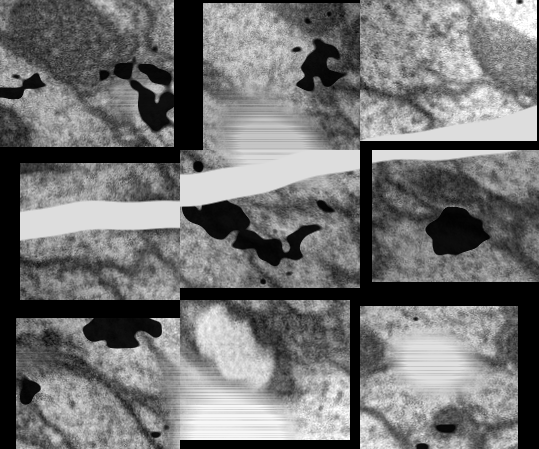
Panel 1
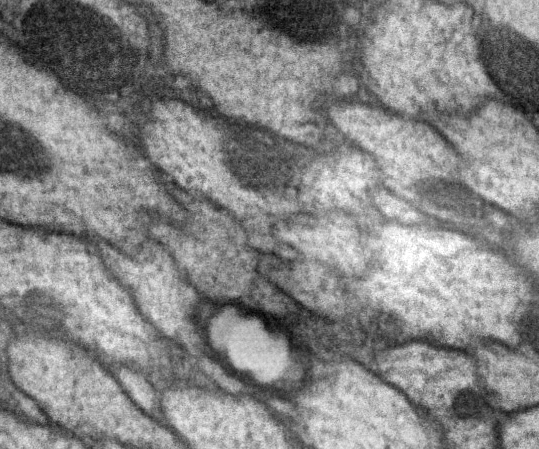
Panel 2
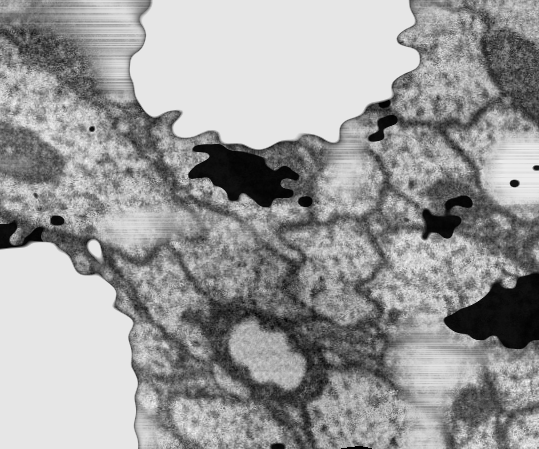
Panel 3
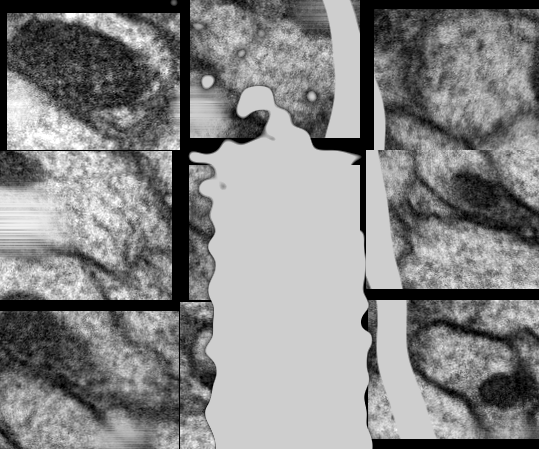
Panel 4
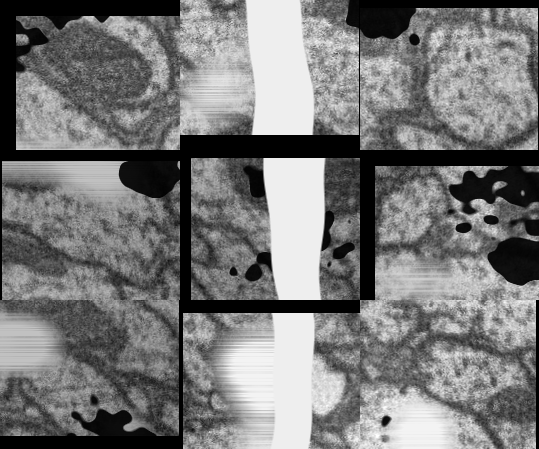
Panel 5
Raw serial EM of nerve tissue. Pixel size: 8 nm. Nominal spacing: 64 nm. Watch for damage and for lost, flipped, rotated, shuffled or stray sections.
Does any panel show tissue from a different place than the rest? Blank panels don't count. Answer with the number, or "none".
none

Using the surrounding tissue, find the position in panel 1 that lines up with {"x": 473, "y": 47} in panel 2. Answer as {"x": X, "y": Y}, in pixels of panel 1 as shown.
{"x": 471, "y": 44}

